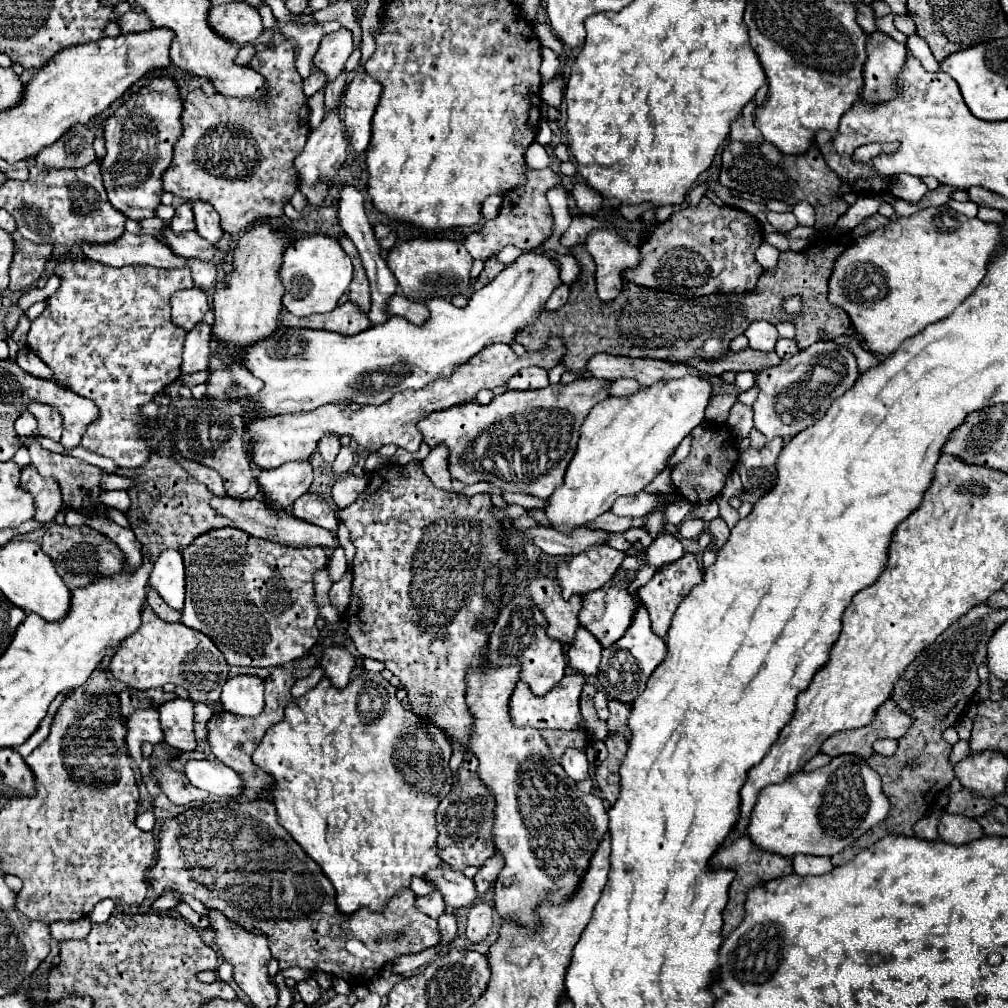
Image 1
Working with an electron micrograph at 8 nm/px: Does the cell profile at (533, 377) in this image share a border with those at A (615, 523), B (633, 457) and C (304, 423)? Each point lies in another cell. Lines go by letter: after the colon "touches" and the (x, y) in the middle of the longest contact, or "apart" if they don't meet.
A: apart
B: apart
C: touches (525, 367)

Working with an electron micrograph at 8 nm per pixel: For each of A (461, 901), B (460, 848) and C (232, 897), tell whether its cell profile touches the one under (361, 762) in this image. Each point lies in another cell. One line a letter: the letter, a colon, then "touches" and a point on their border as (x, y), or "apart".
A: touches (433, 869)
B: touches (437, 829)
C: touches (324, 872)

